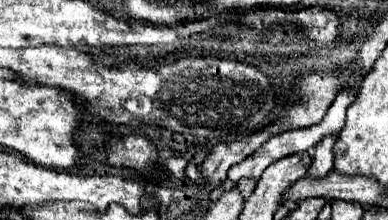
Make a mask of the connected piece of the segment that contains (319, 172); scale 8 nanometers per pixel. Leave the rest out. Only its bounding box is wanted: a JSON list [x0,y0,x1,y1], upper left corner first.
[310,134,334,178]

